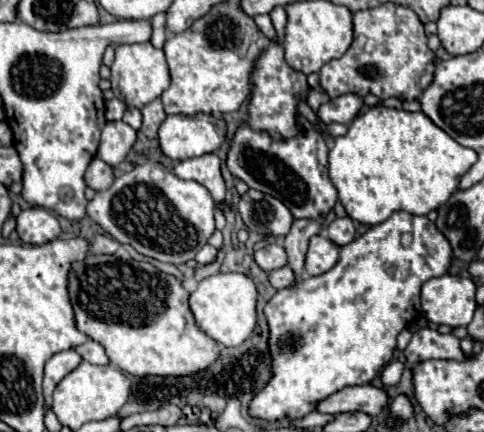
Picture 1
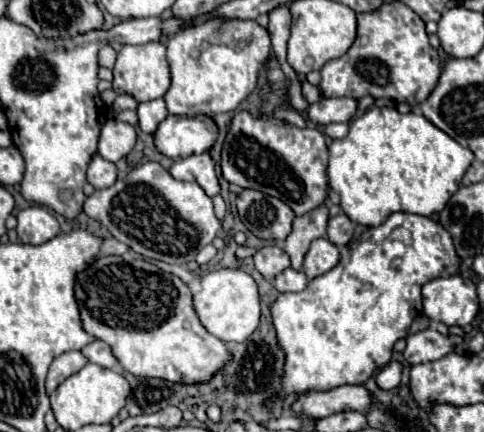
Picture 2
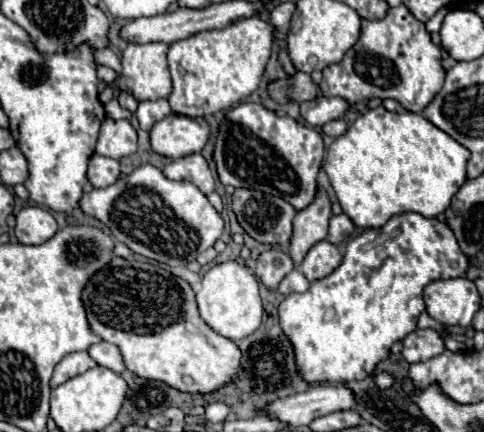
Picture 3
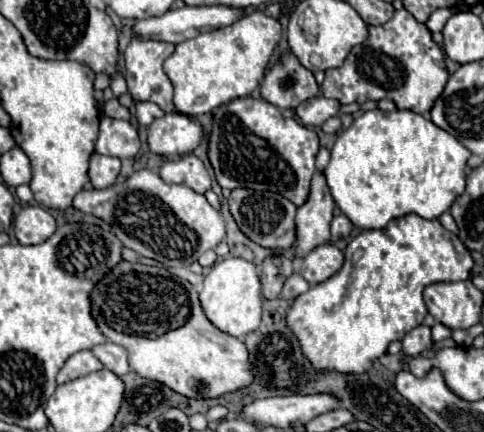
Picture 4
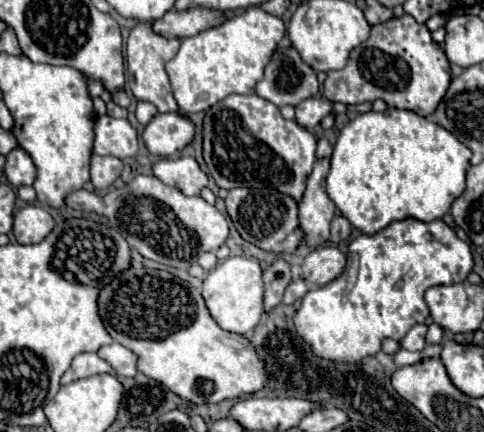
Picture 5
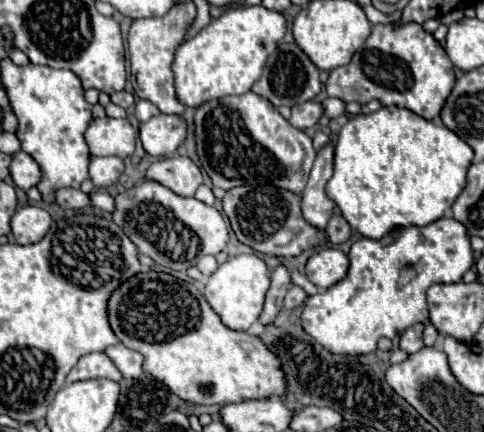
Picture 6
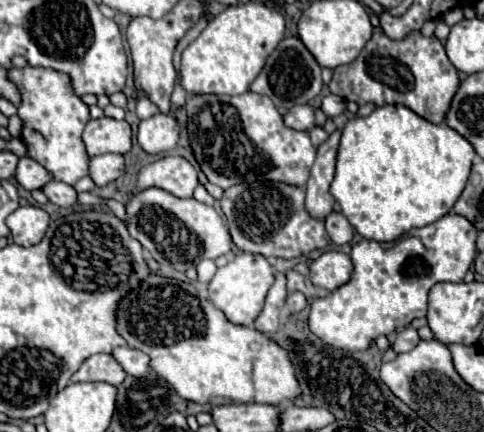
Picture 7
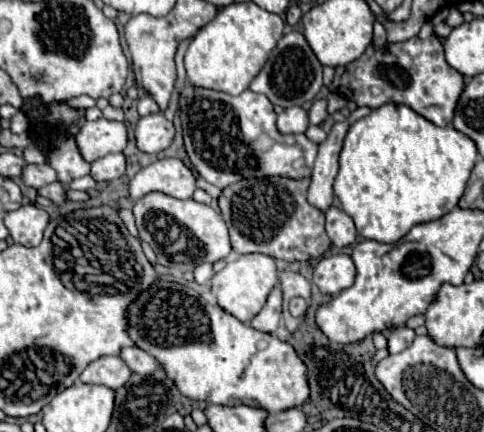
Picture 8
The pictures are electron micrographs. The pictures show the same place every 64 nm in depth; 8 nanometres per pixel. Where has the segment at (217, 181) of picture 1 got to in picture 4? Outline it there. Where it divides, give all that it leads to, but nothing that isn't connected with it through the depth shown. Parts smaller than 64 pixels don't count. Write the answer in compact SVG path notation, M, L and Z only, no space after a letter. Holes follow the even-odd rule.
M186 154L176 160L164 162L160 168L160 178L168 184L188 184L194 192L200 194L204 194L212 186L212 180L202 160L194 154Z

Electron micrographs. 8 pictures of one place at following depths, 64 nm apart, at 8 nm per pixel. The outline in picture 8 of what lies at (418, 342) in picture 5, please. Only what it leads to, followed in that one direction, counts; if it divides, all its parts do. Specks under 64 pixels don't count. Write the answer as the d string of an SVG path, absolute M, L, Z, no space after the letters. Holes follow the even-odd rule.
M408 326L390 330L390 334L388 334L388 350L390 350L390 354L398 354L398 352L402 352L404 348L408 348L408 346L412 344L414 336L416 336L414 330L408 328Z

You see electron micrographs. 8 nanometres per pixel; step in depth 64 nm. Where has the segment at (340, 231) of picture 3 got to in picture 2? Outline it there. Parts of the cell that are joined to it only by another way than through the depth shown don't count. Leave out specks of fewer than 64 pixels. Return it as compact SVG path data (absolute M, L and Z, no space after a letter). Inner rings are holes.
M338 214L336 218L330 218L328 222L328 240L336 246L346 246L354 236L354 224L346 214Z

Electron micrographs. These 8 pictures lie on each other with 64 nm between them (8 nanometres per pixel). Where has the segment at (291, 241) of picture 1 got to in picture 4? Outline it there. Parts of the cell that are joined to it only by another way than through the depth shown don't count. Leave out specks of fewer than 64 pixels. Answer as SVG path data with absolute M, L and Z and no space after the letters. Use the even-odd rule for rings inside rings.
M316 172L312 178L310 196L296 214L296 258L304 258L312 248L326 244L330 240L330 220L332 220L334 200L328 190L324 174Z

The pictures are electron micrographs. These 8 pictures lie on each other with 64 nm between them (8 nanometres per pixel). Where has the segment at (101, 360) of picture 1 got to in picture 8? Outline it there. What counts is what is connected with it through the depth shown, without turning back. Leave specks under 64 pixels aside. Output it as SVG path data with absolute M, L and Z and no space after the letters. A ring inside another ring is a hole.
M136 346L122 348L118 356L126 362L126 366L128 366L132 372L136 372L136 374L140 374L140 376L148 376L148 374L152 374L154 370L158 370L156 358L148 356L148 352L144 352L144 350L136 348Z

